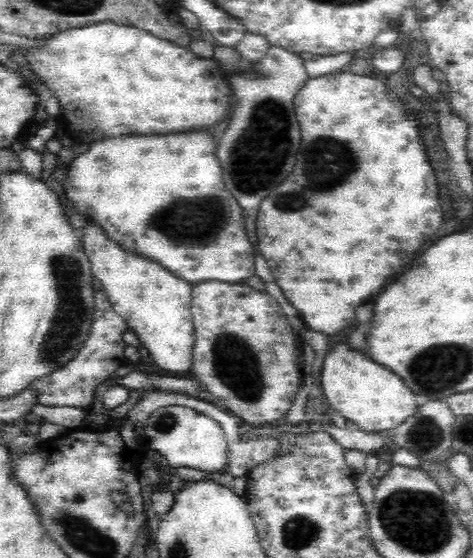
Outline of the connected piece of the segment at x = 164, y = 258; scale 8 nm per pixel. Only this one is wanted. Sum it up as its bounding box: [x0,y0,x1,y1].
[66,133,256,284]

